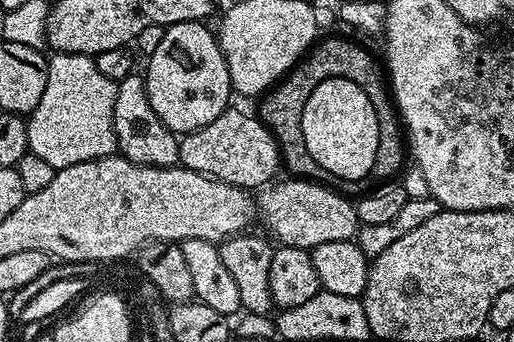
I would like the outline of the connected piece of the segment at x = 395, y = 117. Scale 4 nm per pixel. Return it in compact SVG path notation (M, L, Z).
M325 37L316 43L321 46L321 77L325 79L325 73L349 73L349 81L353 77L357 77L357 83L361 81L358 87L365 85L365 89L369 89L367 99L377 101L377 105L381 105L379 142L381 143L381 149L385 149L385 153L381 153L381 157L375 155L371 177L377 183L386 179L396 178L398 176L397 172L401 169L401 164L405 161L405 157L407 161L407 141L403 136L403 129L399 124L399 114L394 102L391 100L391 93L387 88L387 81L383 76L382 66L379 64L379 61L379 66L377 66L376 59L363 46L356 45L355 42L348 41L345 37Z

